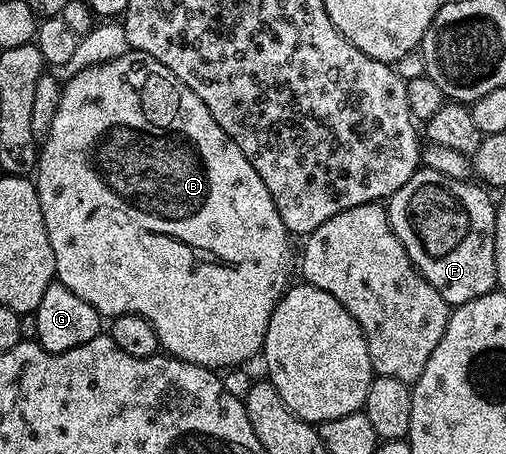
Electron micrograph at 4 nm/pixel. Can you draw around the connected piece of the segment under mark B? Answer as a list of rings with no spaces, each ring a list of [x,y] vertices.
[[[128,50],[125,54],[121,54],[121,58],[113,58],[104,64],[94,64],[88,68],[83,68],[77,75],[70,77],[63,84],[61,102],[57,102],[57,114],[53,116],[53,126],[49,126],[49,134],[41,142],[39,163],[35,166],[33,183],[37,190],[37,198],[41,202],[41,218],[45,218],[45,230],[49,234],[49,246],[53,246],[55,274],[58,283],[64,284],[69,290],[73,290],[73,294],[77,294],[77,298],[85,298],[85,302],[89,302],[89,306],[93,306],[93,310],[97,310],[100,317],[114,318],[125,314],[137,314],[149,321],[153,330],[157,330],[159,347],[166,355],[174,356],[176,360],[184,360],[202,368],[212,370],[235,368],[238,364],[253,359],[254,356],[256,359],[262,353],[265,334],[269,330],[269,318],[273,314],[273,310],[279,305],[283,293],[289,287],[287,279],[291,276],[292,237],[288,233],[285,222],[281,222],[281,214],[277,214],[277,206],[273,202],[265,182],[261,182],[261,174],[257,174],[257,170],[253,170],[249,158],[245,158],[245,154],[241,154],[237,142],[233,142],[233,138],[229,138],[229,134],[225,134],[225,130],[221,130],[221,126],[213,118],[213,114],[209,114],[205,102],[201,102],[201,98],[197,98],[197,94],[193,94],[193,90],[189,90],[189,86],[185,86],[185,82],[181,82],[181,78],[177,78],[177,74],[173,74],[173,70],[169,70],[169,66],[161,66],[161,62],[157,62],[157,58],[144,52]]]

